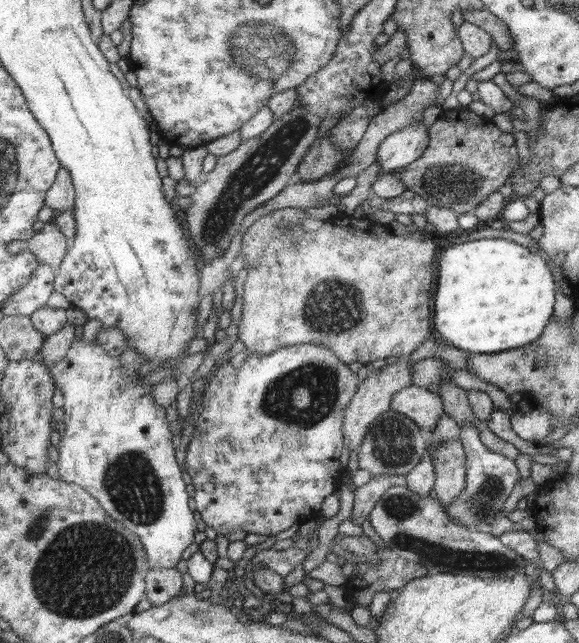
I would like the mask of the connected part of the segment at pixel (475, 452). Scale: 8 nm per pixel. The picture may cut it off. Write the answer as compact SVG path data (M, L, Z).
M471 422L460 424L460 434L462 444L467 456L466 459L466 486L456 496L456 500L447 506L447 515L451 517L456 524L463 525L467 529L477 529L489 522L489 518L494 518L498 512L503 510L506 499L510 496L516 481L521 478L515 460L510 460L502 454L496 454L479 437L477 429Z

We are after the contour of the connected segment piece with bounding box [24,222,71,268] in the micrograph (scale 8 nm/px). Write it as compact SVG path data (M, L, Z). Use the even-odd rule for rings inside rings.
M52 222L45 223L44 228L36 232L24 251L31 250L40 265L58 268L66 258L71 241L60 232Z

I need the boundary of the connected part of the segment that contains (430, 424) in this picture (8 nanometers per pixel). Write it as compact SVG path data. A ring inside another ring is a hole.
M414 385L396 392L391 400L391 409L415 421L425 431L432 431L440 415L444 414L443 399L439 393Z

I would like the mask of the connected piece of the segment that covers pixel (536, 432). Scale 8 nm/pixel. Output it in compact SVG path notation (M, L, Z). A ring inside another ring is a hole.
M533 406L532 411L522 413L517 410L511 414L511 425L514 432L520 436L522 440L531 443L542 443L545 436L553 431L551 420L553 414L545 408Z

